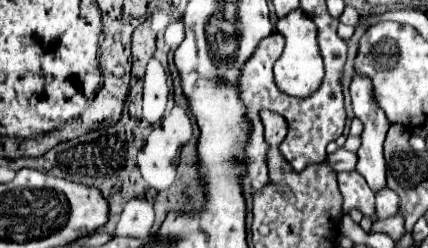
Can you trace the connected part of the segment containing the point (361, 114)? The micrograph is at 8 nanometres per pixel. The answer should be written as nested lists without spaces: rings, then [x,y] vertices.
[[[354,76],[352,84],[350,84],[350,94],[352,94],[352,108],[356,118],[360,118],[364,122],[364,132],[362,132],[362,146],[358,150],[358,164],[356,164],[356,172],[360,176],[364,176],[364,180],[368,182],[370,190],[376,194],[380,190],[386,188],[386,160],[384,160],[384,152],[382,152],[382,144],[386,138],[386,132],[390,128],[390,122],[386,120],[384,112],[378,108],[374,94],[372,94],[372,82],[366,76]]]

